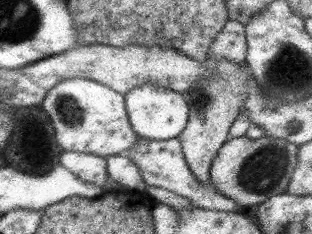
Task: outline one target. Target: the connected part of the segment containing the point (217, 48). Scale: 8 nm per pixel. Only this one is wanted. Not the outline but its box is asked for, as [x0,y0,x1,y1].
[208,20,246,62]

